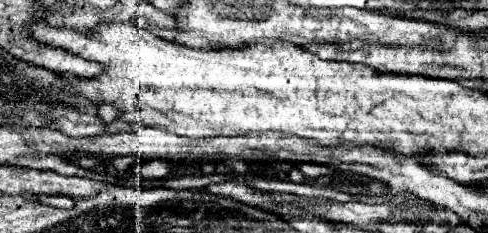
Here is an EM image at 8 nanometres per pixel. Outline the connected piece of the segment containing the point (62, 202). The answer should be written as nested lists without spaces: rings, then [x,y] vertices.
[[[44,194],[44,198],[40,198],[40,202],[46,206],[54,206],[54,208],[72,208],[74,206],[74,200],[70,196],[60,196],[60,194],[58,196]]]

